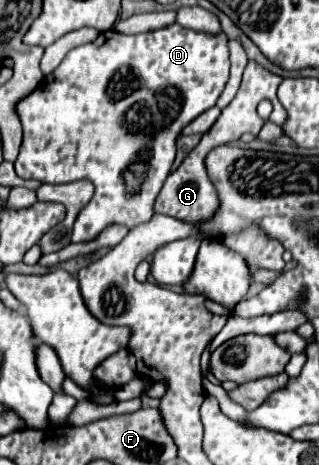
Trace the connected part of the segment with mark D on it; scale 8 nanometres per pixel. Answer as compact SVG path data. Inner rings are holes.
M174 23L170 27L164 29L156 29L156 31L148 31L148 33L138 33L138 35L122 35L118 31L104 31L98 35L96 41L74 47L64 59L62 63L56 67L56 71L52 71L50 75L44 77L44 81L40 83L40 87L30 93L28 97L24 97L18 103L18 115L24 127L24 141L20 147L20 155L18 155L18 167L16 173L24 179L38 179L42 183L72 183L72 181L80 181L80 179L88 179L94 183L94 197L90 199L90 203L80 211L76 223L74 223L74 233L72 233L72 241L74 243L82 243L82 241L92 241L96 239L108 225L120 223L120 225L128 225L128 227L136 227L142 223L148 223L154 215L154 201L164 185L164 179L170 173L170 167L174 163L176 157L176 137L180 135L180 131L192 121L196 119L200 113L204 113L206 109L216 105L216 99L220 97L226 81L228 81L228 69L230 69L230 61L228 61L228 37L224 33L220 35L206 35L206 33L196 33L190 29L184 29L182 25ZM134 123L134 125L132 125ZM128 169L130 169L130 199L128 199Z

